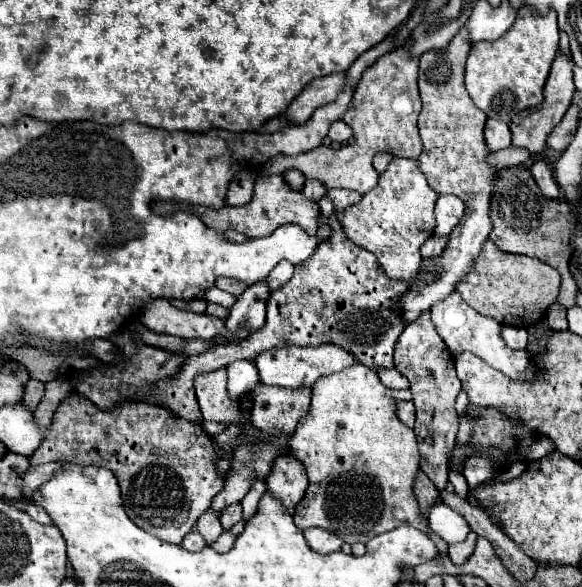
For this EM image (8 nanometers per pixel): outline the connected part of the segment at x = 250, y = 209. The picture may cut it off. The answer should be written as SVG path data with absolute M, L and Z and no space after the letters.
M269 175L269 177L259 177L255 181L255 193L253 199L247 205L241 207L221 207L221 209L211 209L211 207L197 207L193 213L197 213L207 227L213 227L217 231L229 231L235 229L239 233L245 233L247 237L267 237L271 235L277 227L285 223L297 223L301 225L309 235L317 231L317 217L319 217L319 205L305 199L299 191L293 191L283 175Z

